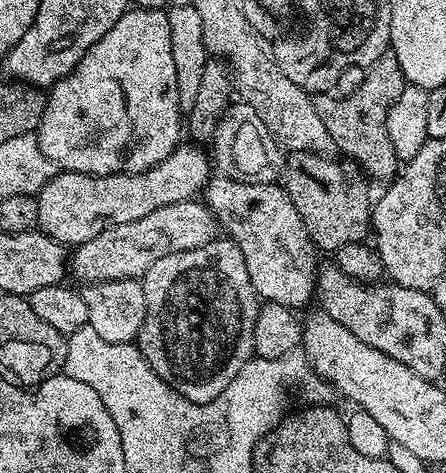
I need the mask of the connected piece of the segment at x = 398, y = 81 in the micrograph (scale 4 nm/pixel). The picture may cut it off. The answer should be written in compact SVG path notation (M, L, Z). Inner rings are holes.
M390 50L368 65L363 76L364 81L341 100L335 100L332 94L317 95L315 101L318 118L322 118L322 123L325 124L330 138L334 138L337 149L341 153L344 151L365 177L373 181L376 179L391 182L398 175L398 161L394 146L390 146L390 138L386 134L386 118L388 108L398 102L398 94L402 94L406 81L398 66L398 58Z

